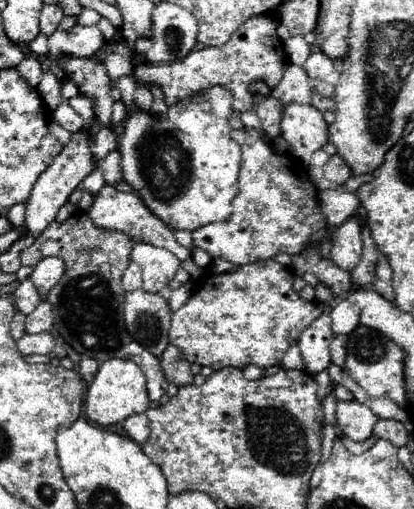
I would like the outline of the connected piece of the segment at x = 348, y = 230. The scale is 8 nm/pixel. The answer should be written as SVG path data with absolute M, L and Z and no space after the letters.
M357 213L347 217L335 229L335 235L331 239L331 255L329 255L329 259L339 269L351 271L355 267L355 263L361 259L361 253L363 253L361 229L363 229L363 221L361 221L361 217Z

